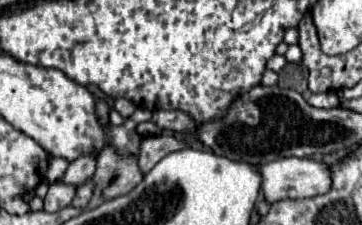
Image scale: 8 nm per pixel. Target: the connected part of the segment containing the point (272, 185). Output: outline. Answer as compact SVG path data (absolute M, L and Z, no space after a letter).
M282 158L260 168L266 202L326 194L332 186L330 166L310 158Z

